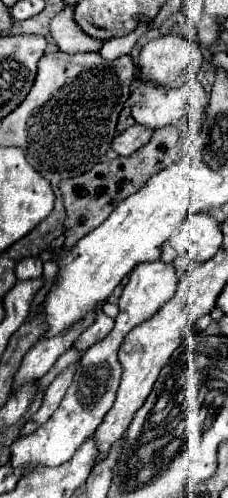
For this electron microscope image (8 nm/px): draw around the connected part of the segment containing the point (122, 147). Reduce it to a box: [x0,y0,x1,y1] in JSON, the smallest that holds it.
[112,124,154,156]

